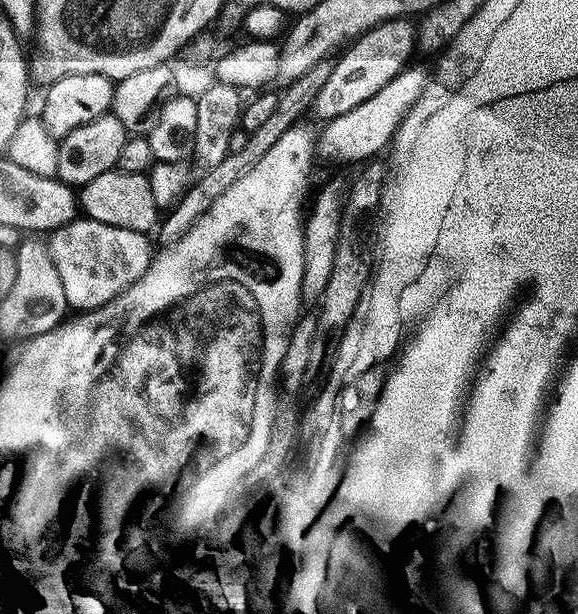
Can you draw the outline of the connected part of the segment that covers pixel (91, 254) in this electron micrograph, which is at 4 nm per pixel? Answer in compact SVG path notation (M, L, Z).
M79 218L80 220L72 220L69 222L61 223L61 226L56 231L51 233L50 238L50 251L54 258L54 264L58 266L58 278L62 278L62 290L66 290L66 302L69 309L75 310L77 313L92 312L95 308L101 308L109 304L114 298L121 296L125 290L136 281L143 272L148 268L152 262L154 255L154 248L148 245L149 237L142 232L135 232L134 230L126 230L122 226L110 226L106 222L98 222L97 220L89 220L87 218Z

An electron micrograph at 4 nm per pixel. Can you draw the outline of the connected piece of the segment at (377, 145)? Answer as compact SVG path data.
M415 66L402 69L394 78L390 78L390 82L386 82L386 86L382 86L382 90L378 90L378 94L374 94L374 98L366 98L366 102L362 102L362 106L354 106L354 110L350 110L347 114L342 114L338 118L327 121L323 125L324 132L322 128L318 136L319 155L323 159L325 156L326 159L333 160L336 164L356 164L359 160L368 162L373 158L379 157L379 152L387 144L389 147L393 143L401 122L403 122L408 111L414 106L414 102L418 102L418 98L422 98L422 90L426 90L429 79L429 69L428 72L424 68L415 68Z

